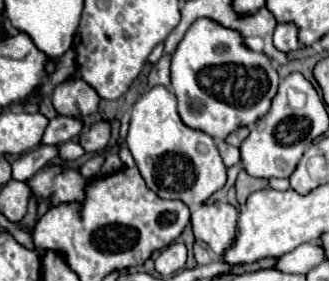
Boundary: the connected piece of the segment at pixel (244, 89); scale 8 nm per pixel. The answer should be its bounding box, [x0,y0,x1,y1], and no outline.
[170,19,278,139]

